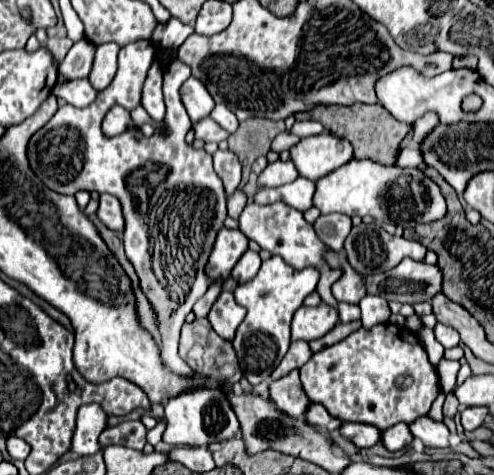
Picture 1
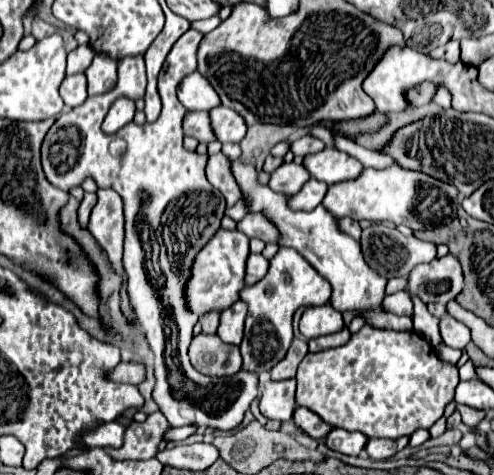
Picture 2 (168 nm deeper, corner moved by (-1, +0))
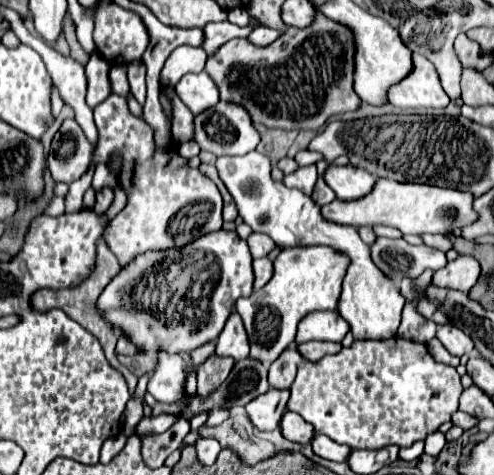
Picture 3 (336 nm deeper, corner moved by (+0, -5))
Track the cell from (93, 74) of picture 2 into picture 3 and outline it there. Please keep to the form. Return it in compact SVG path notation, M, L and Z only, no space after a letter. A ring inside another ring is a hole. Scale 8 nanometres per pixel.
M97 51L91 53L91 59L85 65L87 75L87 105L93 109L97 103L103 103L111 95L111 81L109 81L109 63L97 55Z

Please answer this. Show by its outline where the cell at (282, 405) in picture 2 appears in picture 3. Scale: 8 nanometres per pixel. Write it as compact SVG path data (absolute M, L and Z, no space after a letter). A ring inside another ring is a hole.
M269 389L267 393L259 395L251 403L247 403L247 413L251 417L251 423L259 431L273 431L279 427L279 419L287 411L289 401L289 389Z

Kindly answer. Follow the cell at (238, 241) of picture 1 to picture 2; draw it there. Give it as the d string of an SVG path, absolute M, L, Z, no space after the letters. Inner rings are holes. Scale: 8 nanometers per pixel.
M220 228L212 240L196 254L190 270L188 284L184 286L186 308L196 314L204 316L208 312L224 312L230 308L238 298L240 290L244 288L244 274L246 274L246 258L248 258L248 236L238 230L224 230Z

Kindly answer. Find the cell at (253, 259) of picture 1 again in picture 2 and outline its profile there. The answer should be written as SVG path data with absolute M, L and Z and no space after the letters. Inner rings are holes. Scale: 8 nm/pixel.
M250 254L248 266L246 266L246 284L252 286L258 280L262 280L268 272L268 260L262 254Z

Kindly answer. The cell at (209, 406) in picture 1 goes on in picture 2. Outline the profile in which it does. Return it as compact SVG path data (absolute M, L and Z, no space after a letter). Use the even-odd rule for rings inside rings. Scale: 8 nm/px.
M188 30L188 34L182 34L176 44L172 46L170 54L166 56L166 62L160 70L158 78L158 92L162 98L162 114L152 124L136 124L130 122L124 128L120 128L116 134L104 134L102 132L102 120L108 114L108 108L114 104L116 98L122 94L128 98L142 98L144 96L144 58L122 58L118 62L118 84L108 90L106 94L88 98L82 106L72 108L66 114L60 114L52 128L48 130L44 144L42 144L42 166L46 172L46 178L58 186L60 190L70 190L74 186L80 186L88 176L92 176L98 184L98 188L114 188L122 200L124 200L125 239L124 239L124 270L128 274L128 296L130 304L136 312L136 318L148 338L148 344L154 352L154 376L156 386L152 390L152 398L158 404L160 412L166 416L166 420L172 426L212 426L218 430L232 430L236 428L244 412L250 408L250 402L258 396L258 376L246 370L240 370L238 374L230 378L218 378L218 376L204 376L200 374L188 360L188 346L192 340L192 328L198 322L194 314L188 314L184 310L184 284L188 282L188 272L192 268L192 258L196 258L196 252L200 246L204 246L212 234L220 228L222 214L226 210L224 196L206 180L204 166L206 156L200 156L196 152L188 152L182 146L182 120L186 114L186 108L176 98L176 88L180 80L196 70L196 52L200 46L200 40L204 36L196 30ZM122 138L126 142L126 152L120 156L110 154L110 142Z

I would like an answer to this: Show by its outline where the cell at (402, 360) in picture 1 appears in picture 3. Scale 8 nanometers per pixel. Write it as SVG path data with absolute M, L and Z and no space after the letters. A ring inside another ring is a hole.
M391 337L385 341L357 339L351 347L343 347L335 355L321 357L315 363L303 361L291 385L287 409L309 421L315 427L315 433L323 433L353 449L383 449L387 445L411 447L415 441L435 433L439 425L449 421L457 411L459 395L463 391L459 379L459 373L449 365L437 363L423 343L411 343L403 337Z

